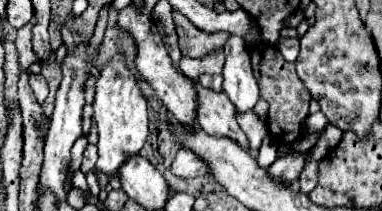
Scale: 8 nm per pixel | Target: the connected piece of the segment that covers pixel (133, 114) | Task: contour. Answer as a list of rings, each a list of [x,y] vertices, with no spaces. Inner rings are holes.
[[[114,56],[112,62],[102,70],[96,82],[96,100],[94,100],[94,124],[98,128],[98,162],[96,168],[108,178],[118,176],[120,166],[128,156],[134,156],[142,150],[148,136],[148,112],[146,98],[142,96],[136,78],[128,72],[122,56]]]

